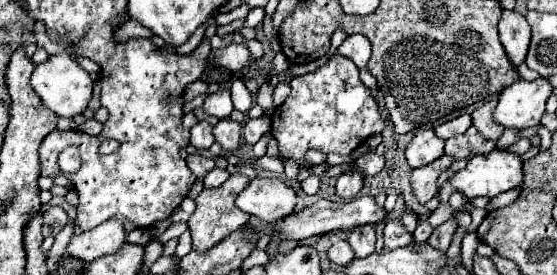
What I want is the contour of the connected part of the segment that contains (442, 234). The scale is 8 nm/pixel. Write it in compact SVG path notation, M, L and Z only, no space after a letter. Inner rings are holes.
M450 218L448 222L444 222L444 224L440 224L438 228L434 228L432 236L428 238L428 244L432 244L432 246L440 248L442 252L446 252L446 248L448 248L450 242L452 242L452 236L454 236L456 228L458 228L458 222L456 222L454 218Z

